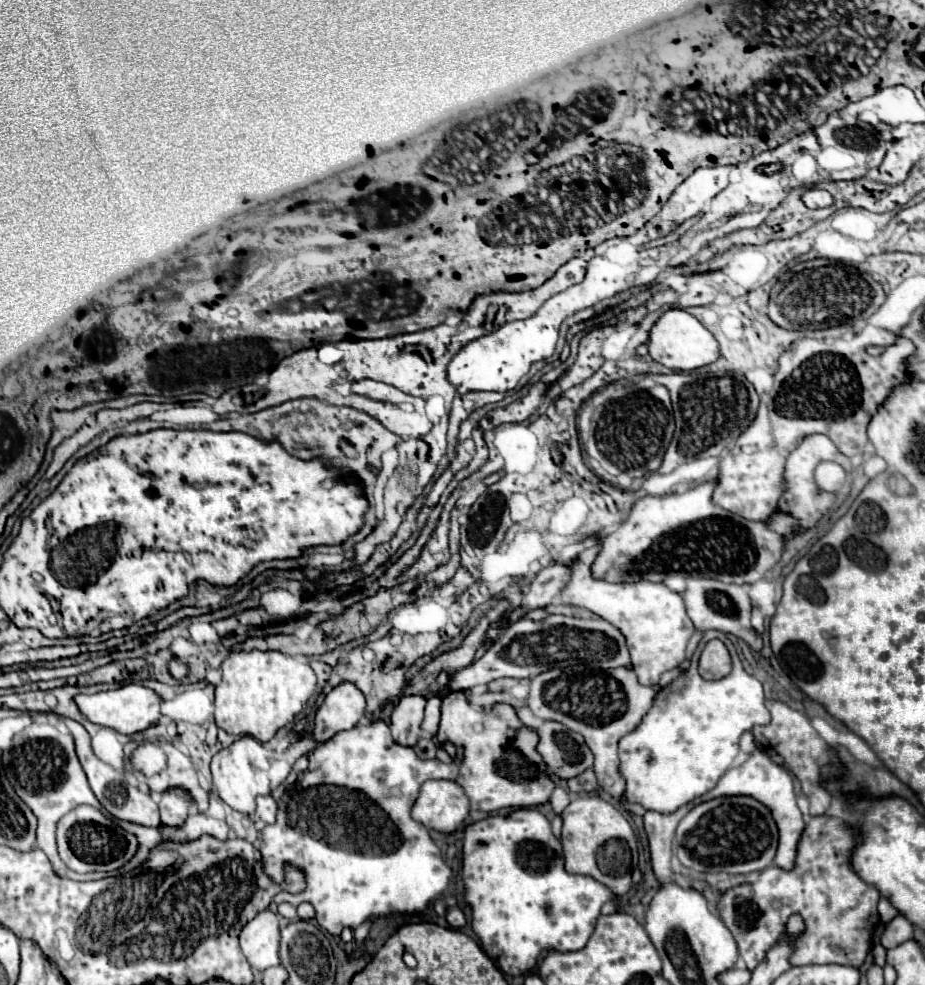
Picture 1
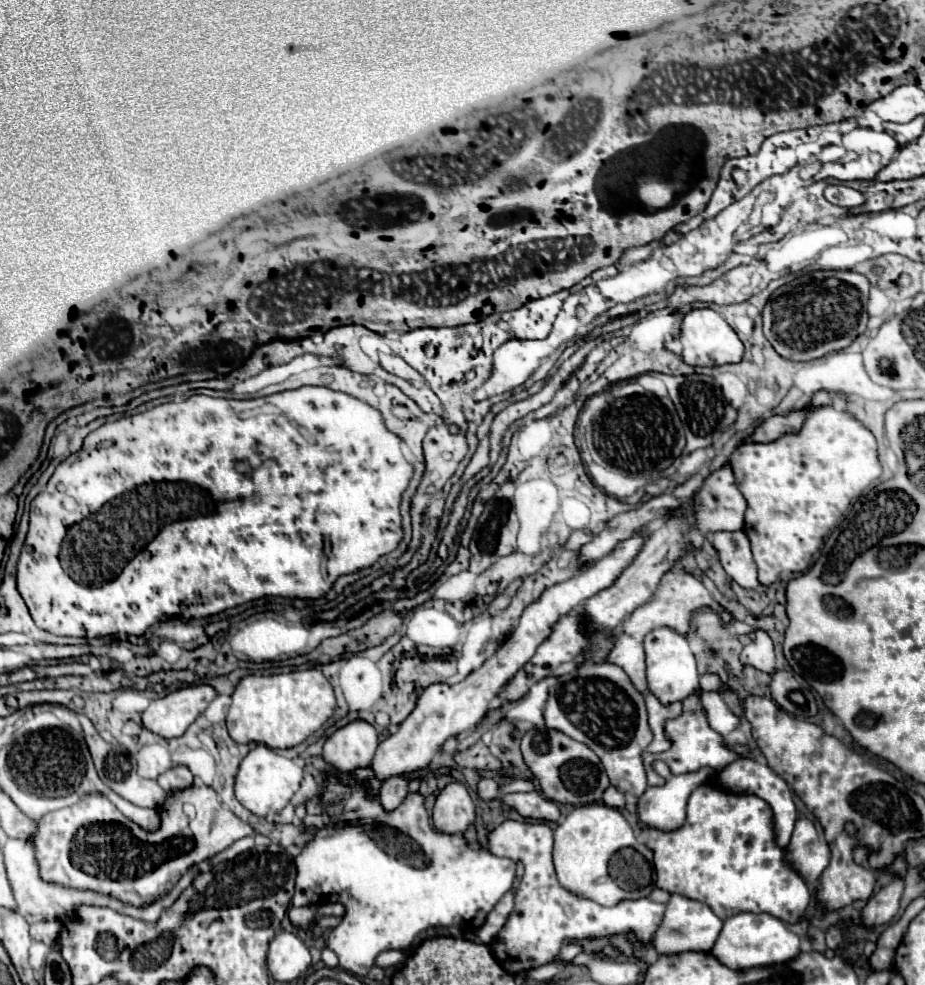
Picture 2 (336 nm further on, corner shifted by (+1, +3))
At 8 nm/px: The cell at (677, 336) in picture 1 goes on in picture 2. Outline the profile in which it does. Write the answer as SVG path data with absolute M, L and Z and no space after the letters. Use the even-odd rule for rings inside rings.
M694 309L684 317L682 323L682 335L680 341L684 345L682 359L688 365L698 367L714 367L714 365L726 365L726 363L738 363L744 355L744 345L736 331L726 323L726 319L716 313L714 309Z

